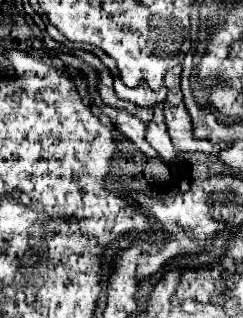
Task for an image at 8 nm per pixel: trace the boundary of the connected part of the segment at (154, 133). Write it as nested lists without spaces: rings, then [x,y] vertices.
[[[162,104],[154,106],[154,118],[148,122],[148,132],[146,138],[150,142],[150,146],[160,154],[160,158],[164,158],[166,162],[174,162],[178,152],[174,150],[174,144],[170,142],[168,130],[166,130],[166,122],[164,122],[164,114],[162,114]]]

